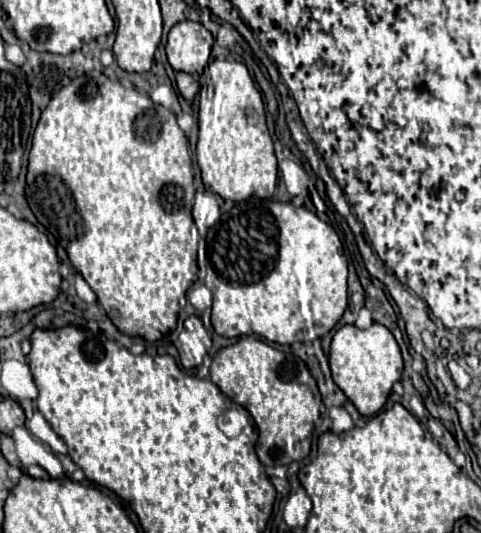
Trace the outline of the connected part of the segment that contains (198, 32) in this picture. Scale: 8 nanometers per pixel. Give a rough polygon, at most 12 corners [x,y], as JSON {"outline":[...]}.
{"outline":[[198,22],[168,32],[174,70],[202,74],[214,36]]}

